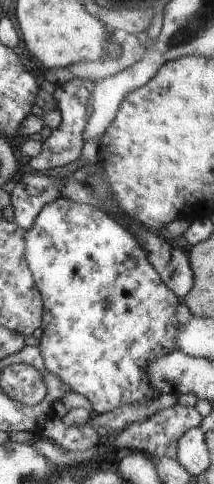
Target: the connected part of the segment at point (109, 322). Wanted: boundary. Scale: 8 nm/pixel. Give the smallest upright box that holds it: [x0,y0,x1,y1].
[23,197,179,414]

